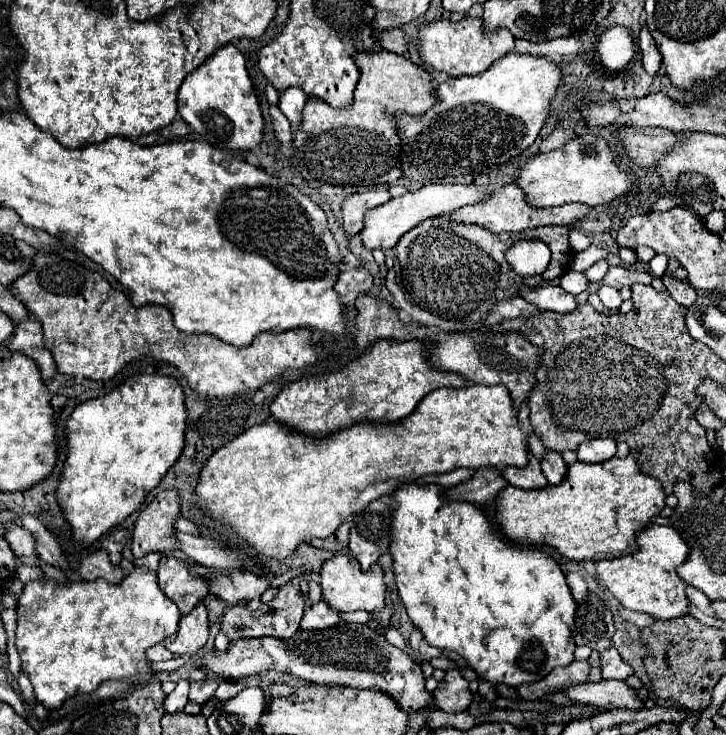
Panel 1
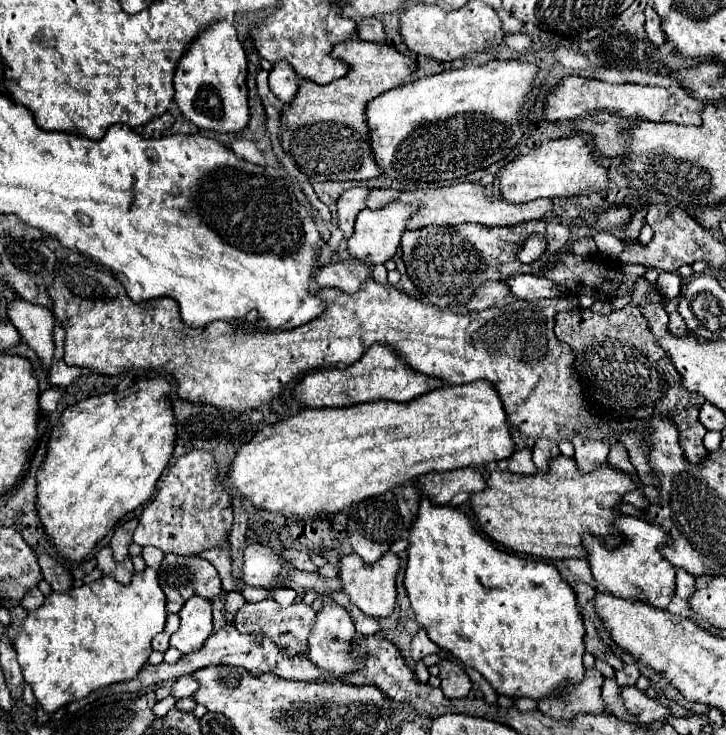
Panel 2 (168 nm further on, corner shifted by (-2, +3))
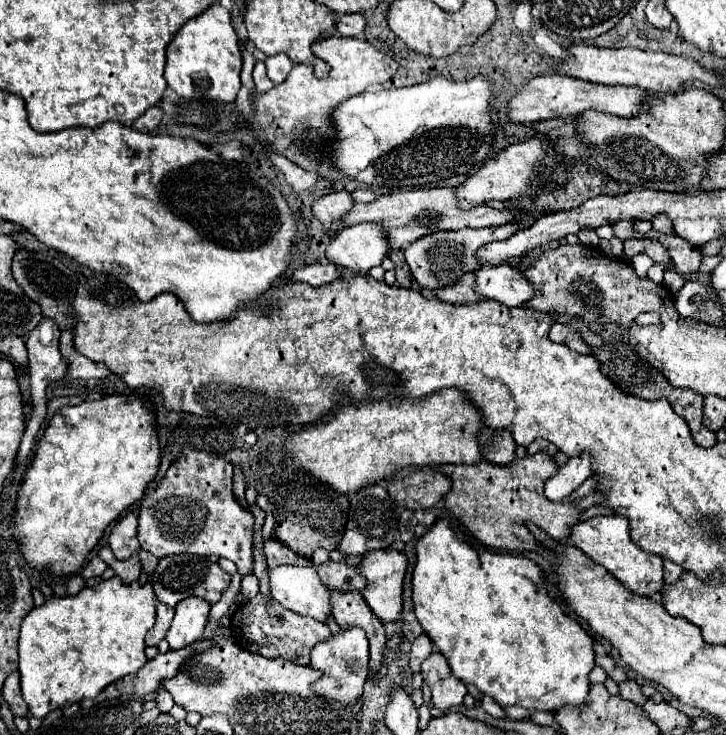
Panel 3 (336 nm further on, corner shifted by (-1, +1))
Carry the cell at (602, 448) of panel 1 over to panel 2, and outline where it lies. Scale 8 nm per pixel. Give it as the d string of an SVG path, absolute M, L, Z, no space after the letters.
M576 436L572 440L572 444L576 450L574 460L576 460L576 466L580 472L594 472L596 468L600 468L606 462L608 448L610 448L608 442L588 440L584 436Z

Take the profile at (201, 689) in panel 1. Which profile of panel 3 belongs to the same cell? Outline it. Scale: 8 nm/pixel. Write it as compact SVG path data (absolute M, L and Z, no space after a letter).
M159 688L159 692L157 692L157 708L163 710L163 712L169 712L173 706L175 706L173 696L165 688Z

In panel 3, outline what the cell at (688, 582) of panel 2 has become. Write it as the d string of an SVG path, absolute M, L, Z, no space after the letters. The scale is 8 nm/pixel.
M665 560L665 566L663 566L663 578L665 578L667 584L679 582L681 574L683 574L683 568L681 568L679 564L675 564L675 562L671 562L671 560Z

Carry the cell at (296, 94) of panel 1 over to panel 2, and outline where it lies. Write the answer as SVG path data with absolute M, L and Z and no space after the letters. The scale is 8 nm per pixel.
M280 60L278 64L272 64L270 90L278 100L290 102L298 92L298 84L300 80L294 74L294 68L290 68L290 64L286 64L284 60Z

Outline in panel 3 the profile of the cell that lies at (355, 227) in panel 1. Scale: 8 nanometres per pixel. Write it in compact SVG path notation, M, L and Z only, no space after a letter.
M331 192L319 200L313 202L313 216L327 228L341 232L341 220L343 216L353 208L355 200L351 198L349 192Z

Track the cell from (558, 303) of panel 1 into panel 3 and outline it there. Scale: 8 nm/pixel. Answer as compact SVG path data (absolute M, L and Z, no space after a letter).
M483 266L477 270L477 292L485 298L497 300L505 306L521 306L537 292L535 286L511 266Z

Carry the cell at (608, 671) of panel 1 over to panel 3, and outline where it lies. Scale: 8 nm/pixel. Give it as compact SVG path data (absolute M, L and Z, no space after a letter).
M625 680L625 682L621 682L619 684L619 696L623 696L625 700L631 700L631 702L635 702L635 704L645 704L645 696L641 694L641 690L639 690L639 686L637 686L637 682L635 680Z

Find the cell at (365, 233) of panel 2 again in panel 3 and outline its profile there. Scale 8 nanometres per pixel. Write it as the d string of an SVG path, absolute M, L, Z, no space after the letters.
M363 222L339 232L331 240L325 256L347 270L365 274L373 266L381 266L389 250L391 248L385 236L385 226Z

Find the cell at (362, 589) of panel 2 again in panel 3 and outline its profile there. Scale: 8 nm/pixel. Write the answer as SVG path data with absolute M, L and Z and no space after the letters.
M395 548L377 550L373 554L365 554L361 564L357 566L361 576L367 580L365 588L361 590L367 606L381 622L395 622L401 616L401 594L403 594L403 576L407 568L407 558L403 552L397 552Z

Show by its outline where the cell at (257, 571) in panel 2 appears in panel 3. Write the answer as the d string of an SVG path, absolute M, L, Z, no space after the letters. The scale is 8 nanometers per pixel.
M317 550L315 556L313 556L311 566L307 566L307 568L289 566L289 564L267 568L271 596L277 602L281 602L281 606L285 606L285 608L289 608L289 610L293 610L297 614L305 614L305 616L311 616L311 618L317 618L317 620L323 620L325 622L327 614L331 614L331 610L329 610L329 592L321 584L319 574L317 574L317 568L323 562L327 562L327 560L329 560L329 552L327 550Z

